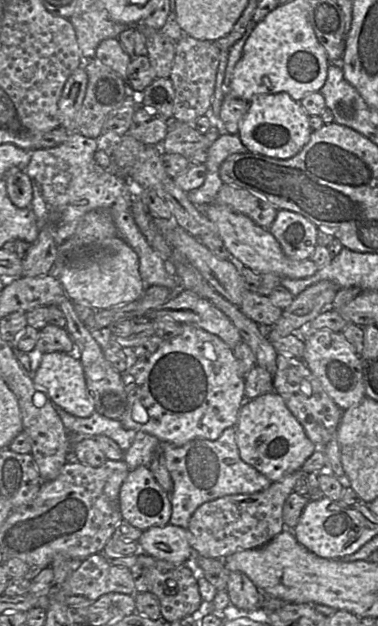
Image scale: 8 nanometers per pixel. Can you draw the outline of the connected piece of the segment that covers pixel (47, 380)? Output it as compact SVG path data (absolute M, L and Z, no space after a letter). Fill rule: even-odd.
M54 352L40 354L38 361L32 380L47 390L54 405L81 418L95 412L79 359L68 353Z

